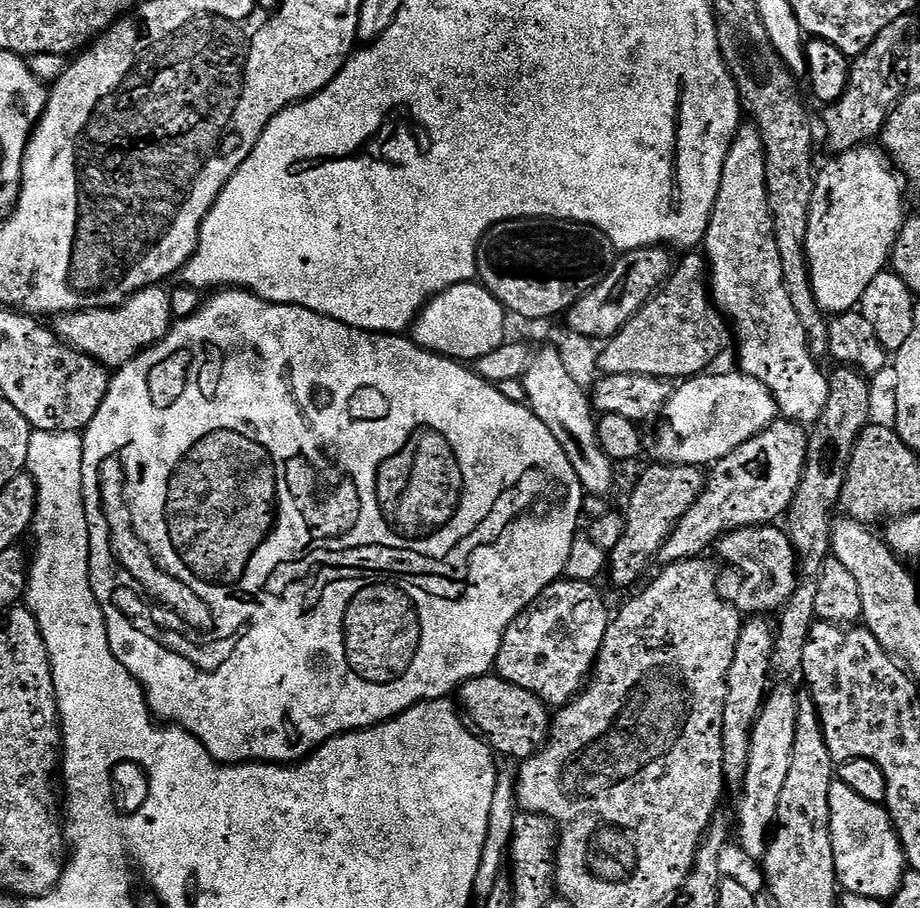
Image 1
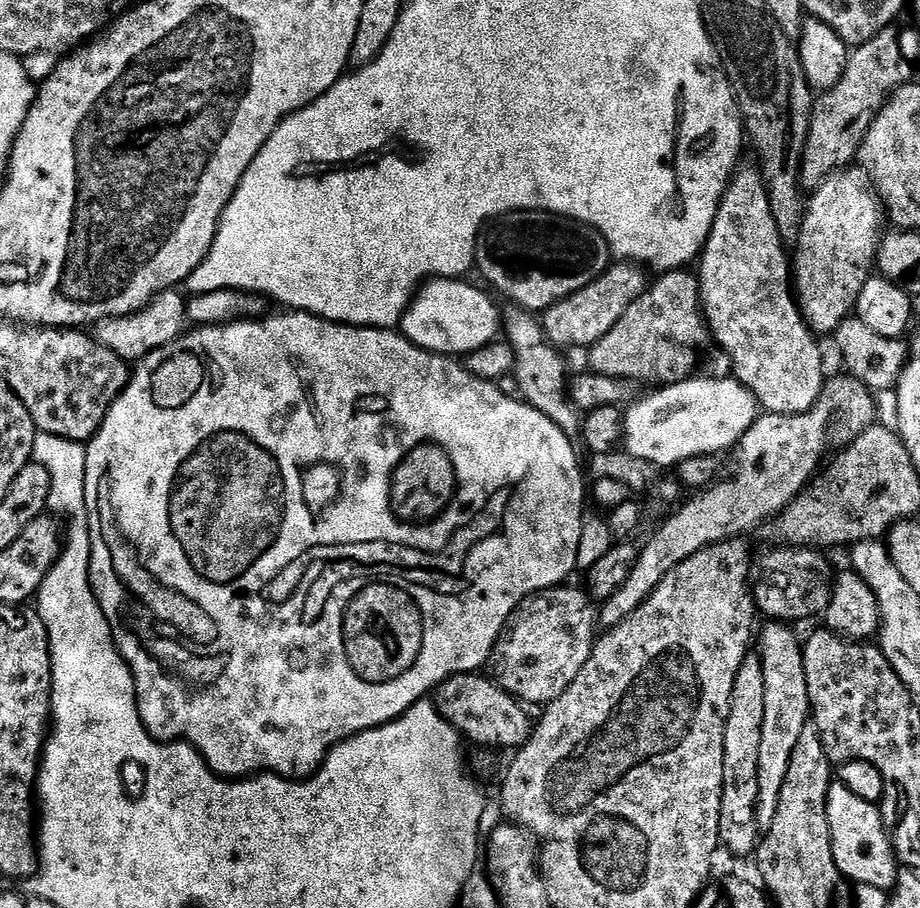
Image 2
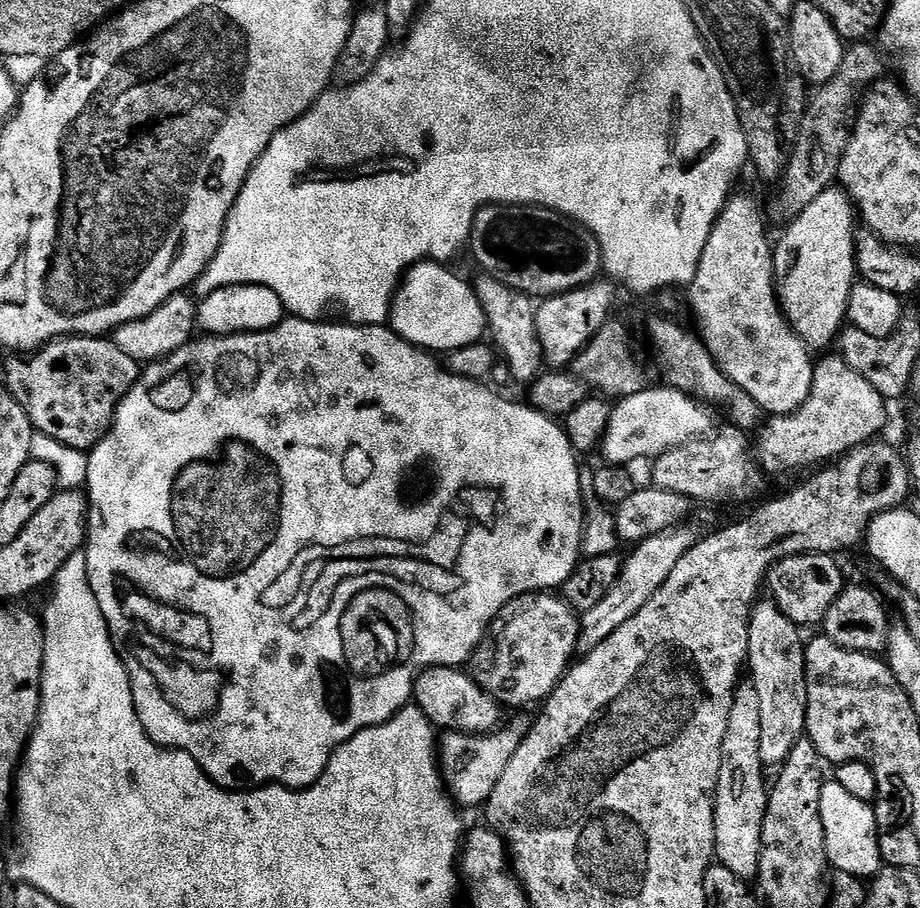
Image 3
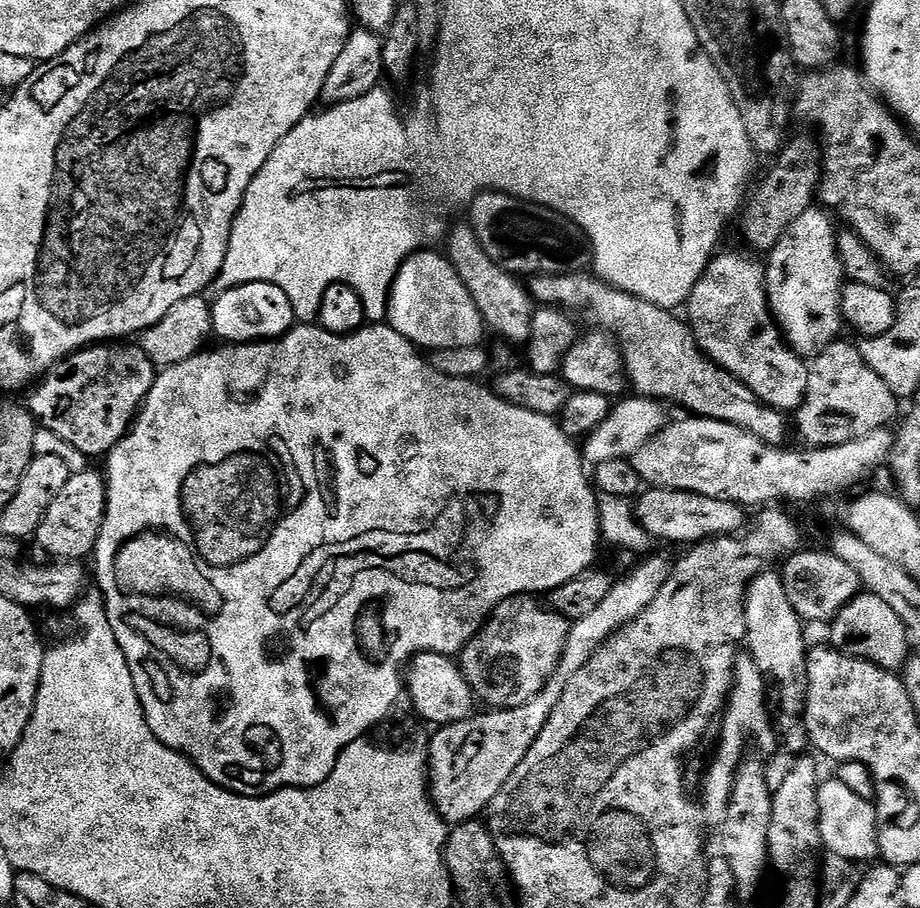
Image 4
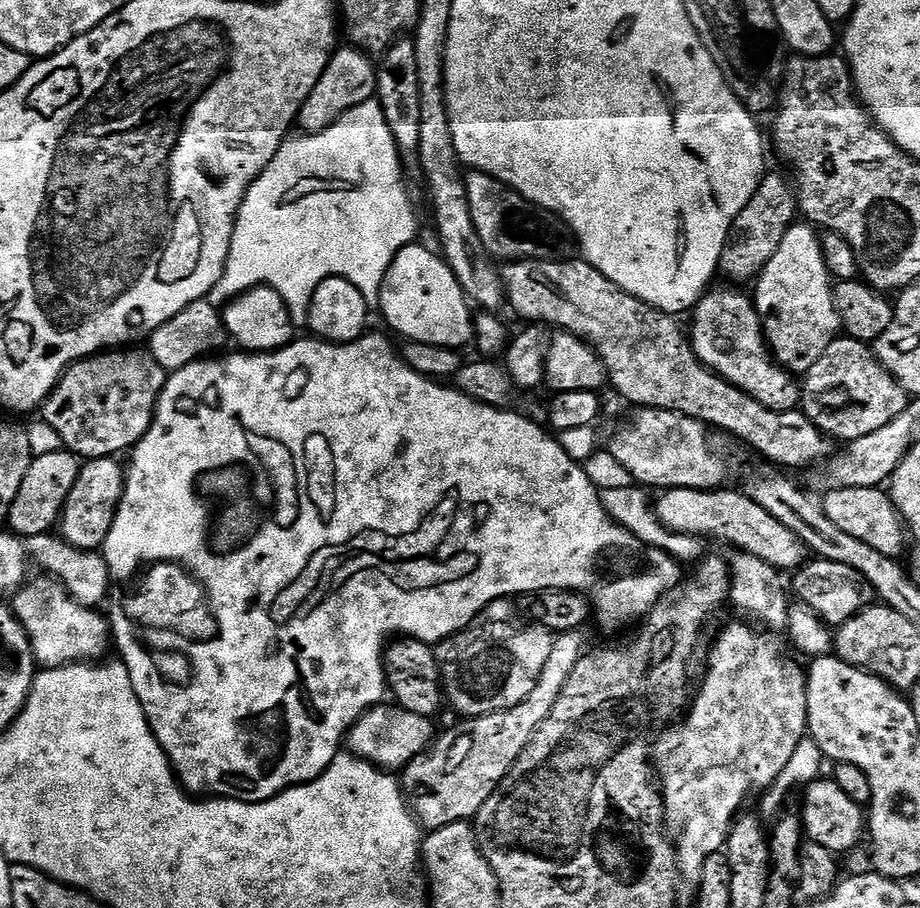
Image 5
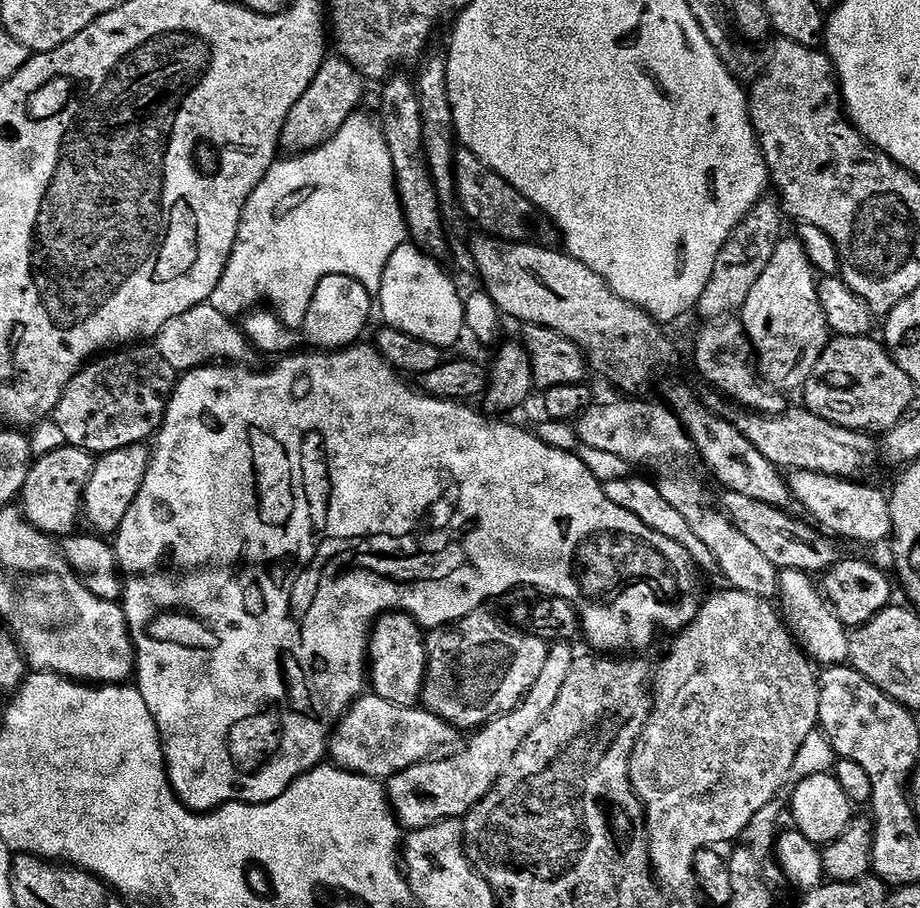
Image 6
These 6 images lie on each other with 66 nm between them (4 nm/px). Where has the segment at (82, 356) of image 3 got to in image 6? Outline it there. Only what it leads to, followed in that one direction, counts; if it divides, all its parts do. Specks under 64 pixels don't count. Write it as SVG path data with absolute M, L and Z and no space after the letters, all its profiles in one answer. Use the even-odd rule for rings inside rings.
M124 346L93 359L68 383L54 413L65 445L93 454L103 454L122 450L131 444L145 443L160 431L160 424L168 409L168 399L176 389L177 379L178 373L174 366L170 366L170 362L166 362L166 358L162 358L154 346Z

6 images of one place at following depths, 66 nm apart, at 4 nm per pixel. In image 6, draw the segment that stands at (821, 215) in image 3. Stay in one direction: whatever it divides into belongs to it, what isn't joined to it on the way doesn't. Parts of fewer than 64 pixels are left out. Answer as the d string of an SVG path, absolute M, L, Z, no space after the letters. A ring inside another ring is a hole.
M781 239L780 245L774 250L774 258L770 258L770 266L766 266L754 290L750 290L750 298L746 298L742 309L742 323L752 343L756 366L764 377L764 383L778 392L792 394L795 388L796 391L803 389L814 366L818 366L818 358L822 358L830 339L830 329L816 289L818 273L812 267L800 239L788 239Z

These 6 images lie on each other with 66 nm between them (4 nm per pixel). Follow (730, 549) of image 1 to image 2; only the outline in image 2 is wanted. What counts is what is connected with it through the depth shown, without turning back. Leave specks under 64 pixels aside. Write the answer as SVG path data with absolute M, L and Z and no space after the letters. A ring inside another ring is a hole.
M776 546L773 552L768 552L760 560L760 573L754 576L754 599L757 609L764 612L769 621L793 622L804 620L807 616L819 617L828 605L830 585L833 583L833 573L828 573L828 564L820 556L819 551L804 546L797 550L792 546Z

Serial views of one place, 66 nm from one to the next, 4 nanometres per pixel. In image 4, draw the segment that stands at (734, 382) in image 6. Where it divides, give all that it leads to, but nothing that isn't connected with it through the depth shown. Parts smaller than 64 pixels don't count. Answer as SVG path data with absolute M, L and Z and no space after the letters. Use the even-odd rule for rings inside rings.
M747 251L723 252L713 256L702 278L698 278L694 290L688 296L686 323L708 359L724 368L734 378L738 378L750 390L754 390L754 394L763 404L769 404L771 408L777 408L779 412L785 414L795 413L808 389L809 365L805 357L794 351L787 340L780 335L780 328L768 308L768 291L764 285L765 265L761 261L759 264L755 260L757 257Z

